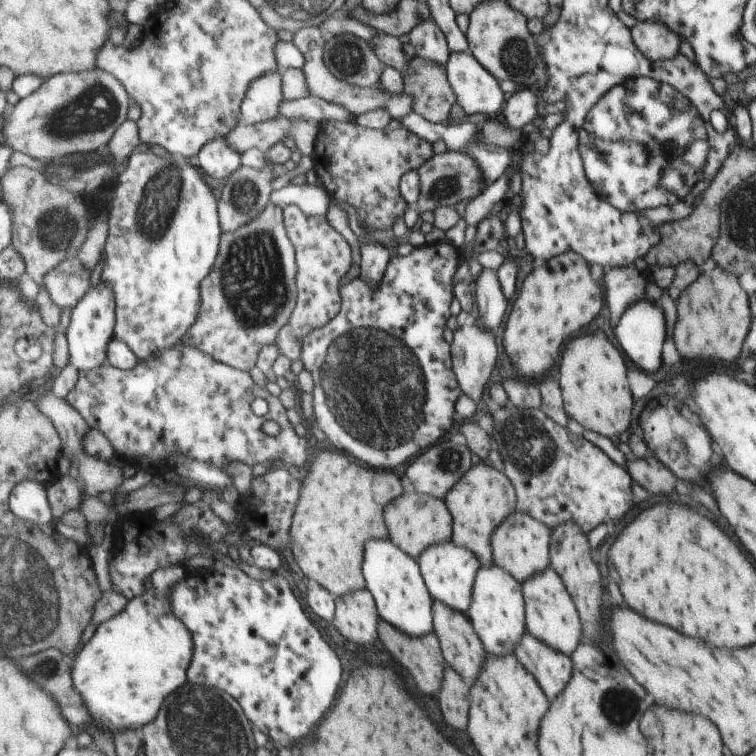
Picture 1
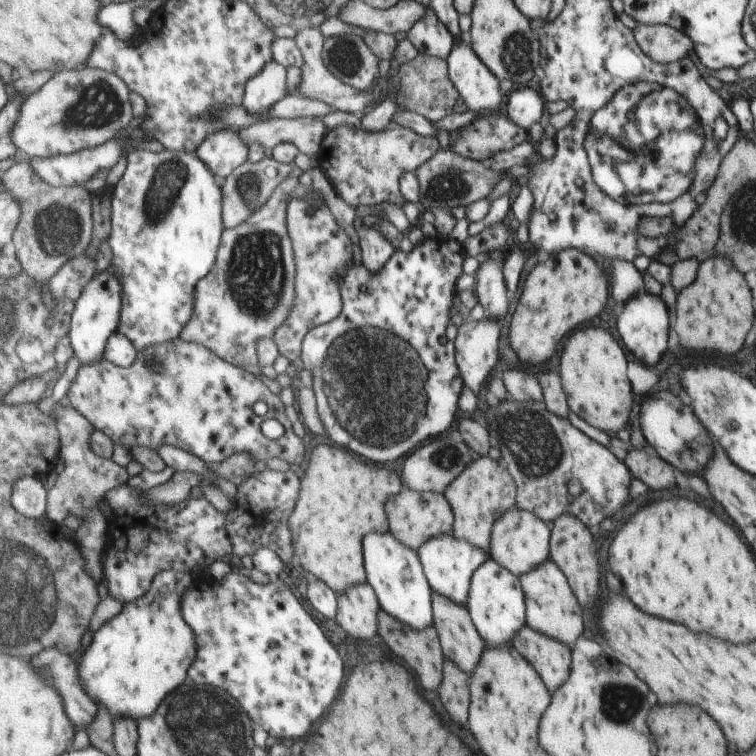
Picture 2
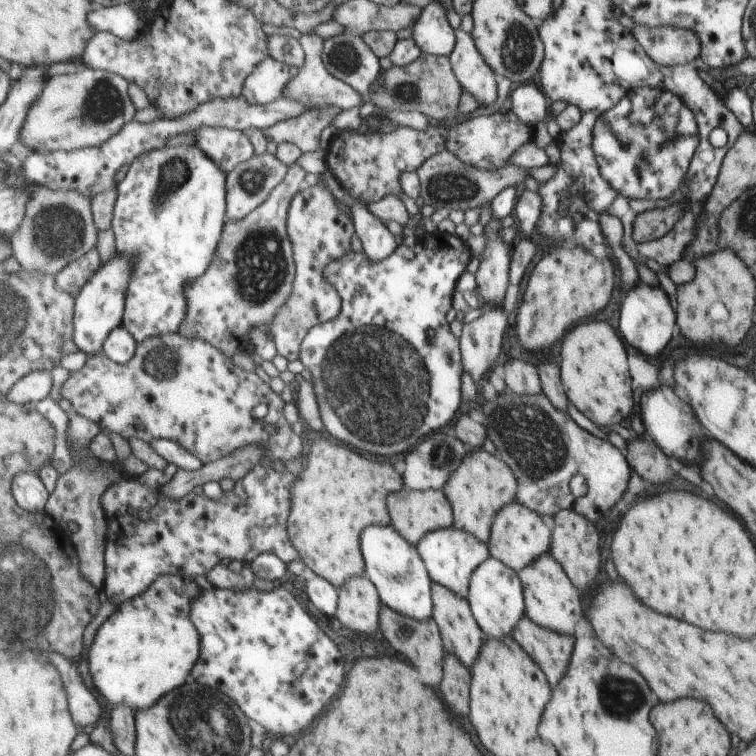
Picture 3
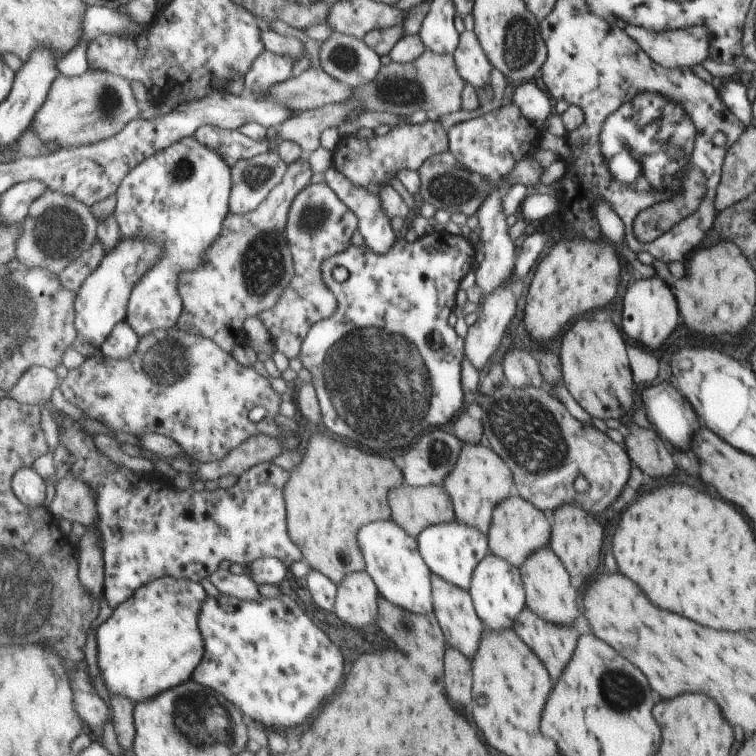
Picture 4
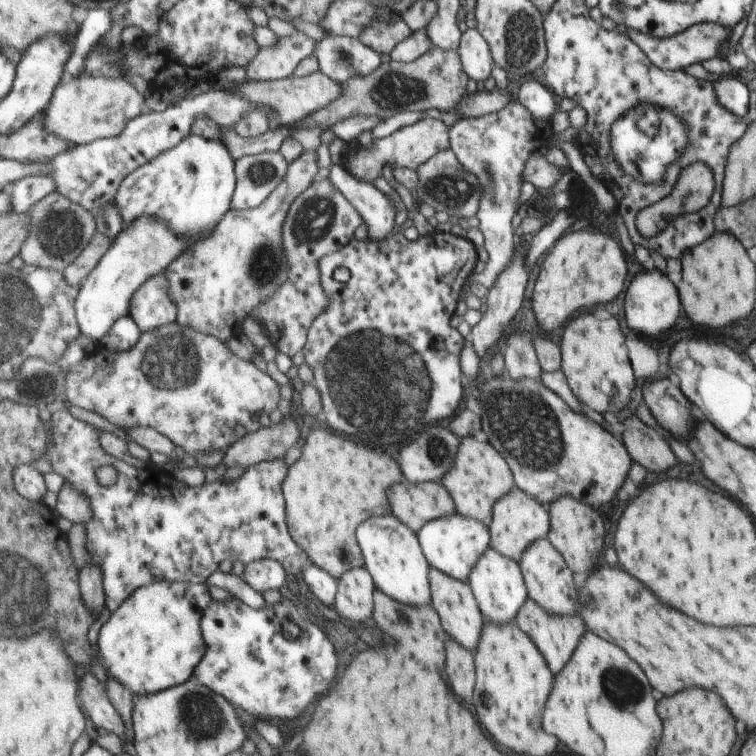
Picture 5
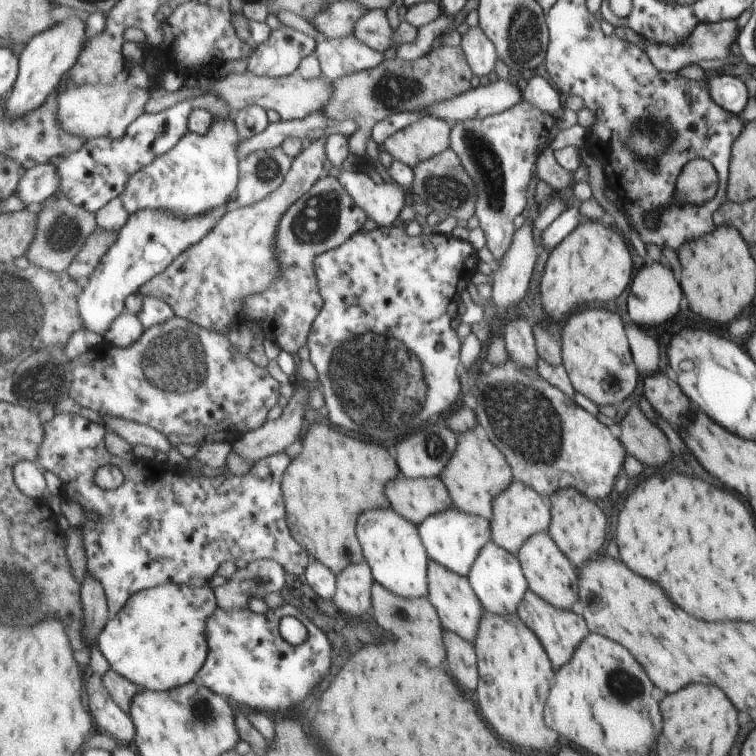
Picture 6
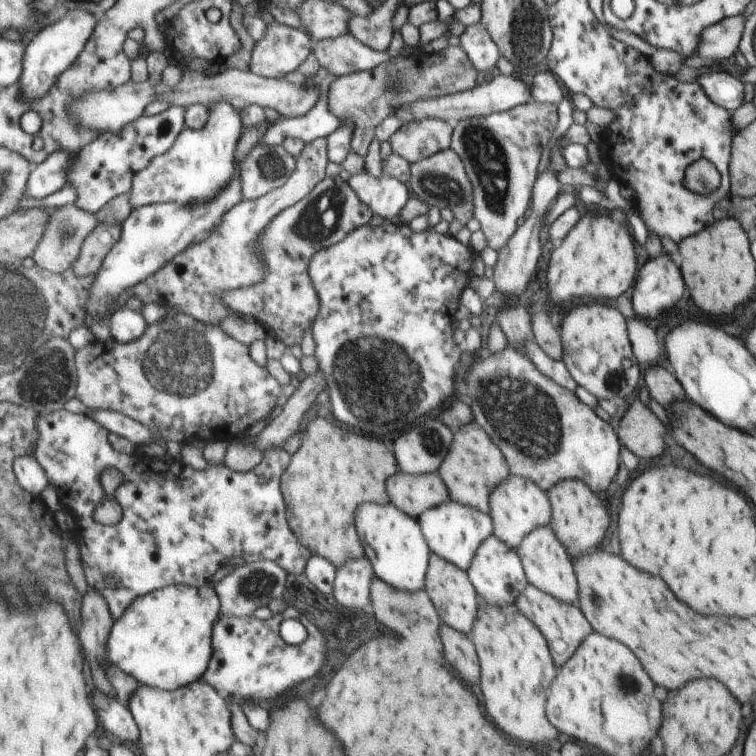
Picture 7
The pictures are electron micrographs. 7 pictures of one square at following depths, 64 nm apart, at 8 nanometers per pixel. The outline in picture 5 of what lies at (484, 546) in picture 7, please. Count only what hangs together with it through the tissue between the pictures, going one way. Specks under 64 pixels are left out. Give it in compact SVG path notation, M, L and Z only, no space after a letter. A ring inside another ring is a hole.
M491 544L477 558L466 582L472 589L484 620L495 622L495 624L507 624L509 620L514 619L517 611L528 598L527 587L523 582L518 562L499 554L497 550L493 550Z

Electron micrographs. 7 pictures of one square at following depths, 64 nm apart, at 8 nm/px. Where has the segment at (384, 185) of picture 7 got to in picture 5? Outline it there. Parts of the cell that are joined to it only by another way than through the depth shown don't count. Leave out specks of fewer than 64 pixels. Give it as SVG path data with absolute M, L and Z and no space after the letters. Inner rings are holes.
M331 165L328 178L365 220L366 238L373 242L385 240L387 234L395 229L394 218L397 214L385 194L365 180L353 178L342 165Z

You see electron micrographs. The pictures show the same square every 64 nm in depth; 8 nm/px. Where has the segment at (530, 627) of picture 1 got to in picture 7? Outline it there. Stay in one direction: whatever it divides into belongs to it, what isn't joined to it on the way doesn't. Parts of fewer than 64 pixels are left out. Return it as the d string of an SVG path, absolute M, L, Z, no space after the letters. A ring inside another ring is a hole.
M549 526L538 527L525 536L520 546L515 549L519 558L523 573L527 576L528 585L533 586L537 591L547 594L555 601L575 605L578 598L576 576L571 570L571 562L567 558L567 552L561 547L559 540L553 535Z

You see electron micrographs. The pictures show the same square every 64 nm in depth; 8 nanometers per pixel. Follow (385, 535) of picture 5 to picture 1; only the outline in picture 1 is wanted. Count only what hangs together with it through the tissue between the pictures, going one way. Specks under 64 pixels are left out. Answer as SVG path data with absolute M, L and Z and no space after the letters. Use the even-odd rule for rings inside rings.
M389 536L383 539L369 538L365 546L364 586L375 600L379 620L385 620L395 630L419 638L432 632L432 598L425 588L417 561L395 546Z

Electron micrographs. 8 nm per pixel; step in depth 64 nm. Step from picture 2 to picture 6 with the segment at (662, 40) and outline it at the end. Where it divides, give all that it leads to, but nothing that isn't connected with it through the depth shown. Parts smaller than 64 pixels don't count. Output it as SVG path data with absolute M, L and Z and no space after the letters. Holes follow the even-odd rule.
M735 20L719 21L711 24L697 25L688 37L683 42L676 42L673 46L667 44L653 44L645 41L645 52L649 58L652 59L653 66L658 71L677 73L679 69L684 66L696 64L701 60L722 60L726 61L729 56L729 49L733 42L735 42L738 35L738 28Z

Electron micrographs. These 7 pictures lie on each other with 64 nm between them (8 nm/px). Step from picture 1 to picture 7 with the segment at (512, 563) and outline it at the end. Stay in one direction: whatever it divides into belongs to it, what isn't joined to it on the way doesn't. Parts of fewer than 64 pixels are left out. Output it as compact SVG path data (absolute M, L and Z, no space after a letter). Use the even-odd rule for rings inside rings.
M512 475L498 485L490 494L490 512L492 520L492 536L499 539L509 549L520 546L525 536L538 527L549 526L549 504L546 492L541 492L533 482L524 477Z

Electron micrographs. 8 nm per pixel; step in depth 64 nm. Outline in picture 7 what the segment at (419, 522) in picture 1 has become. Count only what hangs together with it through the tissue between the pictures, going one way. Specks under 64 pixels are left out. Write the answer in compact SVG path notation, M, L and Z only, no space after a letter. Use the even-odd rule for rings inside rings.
M437 473L409 475L393 474L384 483L388 502L417 520L422 513L448 502L447 488Z

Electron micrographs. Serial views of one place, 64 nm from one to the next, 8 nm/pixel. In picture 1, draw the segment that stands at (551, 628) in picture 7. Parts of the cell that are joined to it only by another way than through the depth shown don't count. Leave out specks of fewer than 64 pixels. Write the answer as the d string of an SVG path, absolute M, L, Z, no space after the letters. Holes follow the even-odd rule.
M528 631L521 636L514 653L517 662L535 678L549 702L561 692L571 676L570 656L563 656L561 652L547 648Z

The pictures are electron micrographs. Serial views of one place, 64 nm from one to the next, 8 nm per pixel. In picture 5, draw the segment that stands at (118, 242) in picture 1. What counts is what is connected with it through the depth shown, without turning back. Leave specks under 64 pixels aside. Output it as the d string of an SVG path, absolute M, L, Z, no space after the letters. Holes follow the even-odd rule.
M193 133L184 138L175 148L160 154L155 160L129 174L121 184L115 200L127 225L133 224L141 216L153 216L157 220L163 220L165 226L171 232L175 232L175 236L183 238L187 249L193 249L197 246L197 242L215 232L219 222L231 209L233 196L237 190L236 164L237 160L219 138L209 140ZM165 273L149 278L133 296L130 314L142 332L157 329L178 320L177 304L169 296Z

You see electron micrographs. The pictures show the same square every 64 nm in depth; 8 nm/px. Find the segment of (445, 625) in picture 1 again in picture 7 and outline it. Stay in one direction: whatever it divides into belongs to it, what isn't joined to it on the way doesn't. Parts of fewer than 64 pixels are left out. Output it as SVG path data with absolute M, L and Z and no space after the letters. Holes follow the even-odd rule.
M430 553L424 575L424 592L439 612L441 622L447 627L459 631L460 634L470 635L480 600L465 571L458 570L455 566Z

